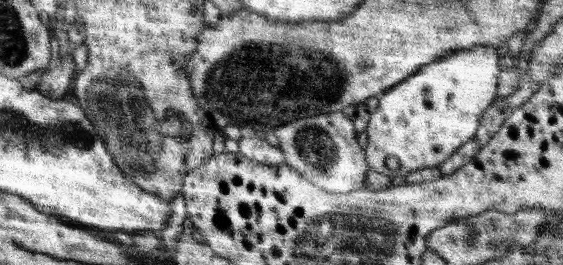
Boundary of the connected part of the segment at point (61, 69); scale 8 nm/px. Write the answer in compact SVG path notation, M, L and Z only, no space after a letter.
M72 55L63 57L63 61L55 63L45 75L41 75L38 80L36 90L47 98L63 99L63 95L73 80L76 69Z

